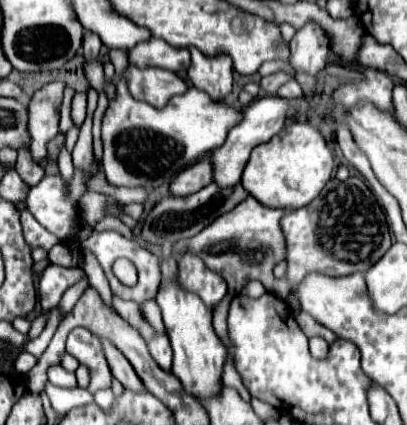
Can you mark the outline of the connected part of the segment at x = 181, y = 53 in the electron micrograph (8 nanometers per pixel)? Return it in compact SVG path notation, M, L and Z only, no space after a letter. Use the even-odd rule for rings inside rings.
M150 38L136 48L130 48L128 62L138 68L164 68L180 72L190 66L190 52L186 48L174 48L164 40Z

